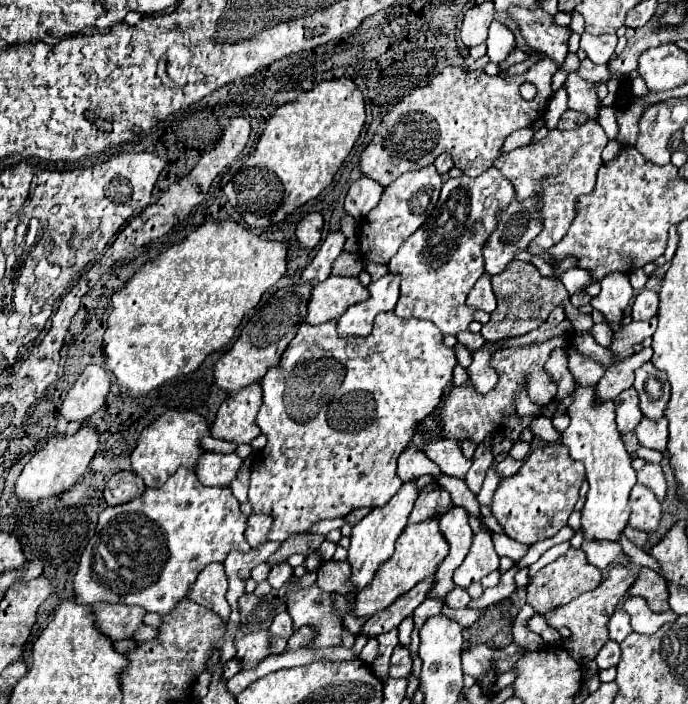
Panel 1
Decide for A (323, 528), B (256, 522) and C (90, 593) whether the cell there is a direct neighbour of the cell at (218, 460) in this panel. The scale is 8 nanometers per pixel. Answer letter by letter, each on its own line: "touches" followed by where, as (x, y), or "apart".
A: apart
B: apart
C: touches (208, 485)

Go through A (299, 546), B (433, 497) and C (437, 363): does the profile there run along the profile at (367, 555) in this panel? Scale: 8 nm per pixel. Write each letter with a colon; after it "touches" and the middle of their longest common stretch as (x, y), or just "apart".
A: apart
B: touches (413, 506)
C: touches (387, 501)

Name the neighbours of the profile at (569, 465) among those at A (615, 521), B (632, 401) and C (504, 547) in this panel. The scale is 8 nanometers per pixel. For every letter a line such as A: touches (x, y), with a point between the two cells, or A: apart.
A: touches (574, 458)
B: apart
C: touches (515, 539)

